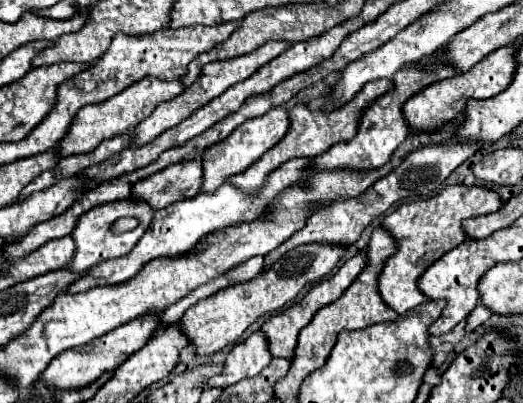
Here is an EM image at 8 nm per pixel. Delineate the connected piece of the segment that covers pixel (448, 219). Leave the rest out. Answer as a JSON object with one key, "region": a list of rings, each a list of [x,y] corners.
{"region":[[[452,185],[440,191],[436,197],[428,201],[412,201],[400,205],[396,211],[384,217],[382,229],[386,229],[394,243],[396,253],[388,257],[384,263],[382,273],[378,275],[378,291],[382,301],[404,315],[406,311],[422,305],[426,299],[420,295],[416,281],[418,277],[434,263],[438,261],[448,249],[458,247],[464,243],[466,235],[462,231],[462,221],[468,217],[480,217],[498,211],[502,205],[500,197],[488,189],[482,187],[464,187],[464,185]]]}

